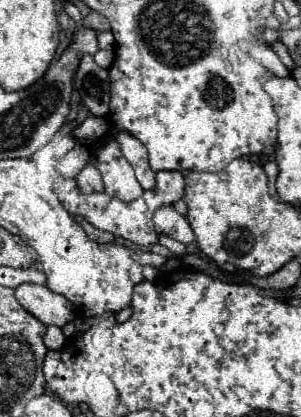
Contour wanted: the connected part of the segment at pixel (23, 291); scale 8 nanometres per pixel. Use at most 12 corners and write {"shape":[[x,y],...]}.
{"shape":[[38,284],[16,288],[16,300],[42,324],[64,326],[74,306]]}

